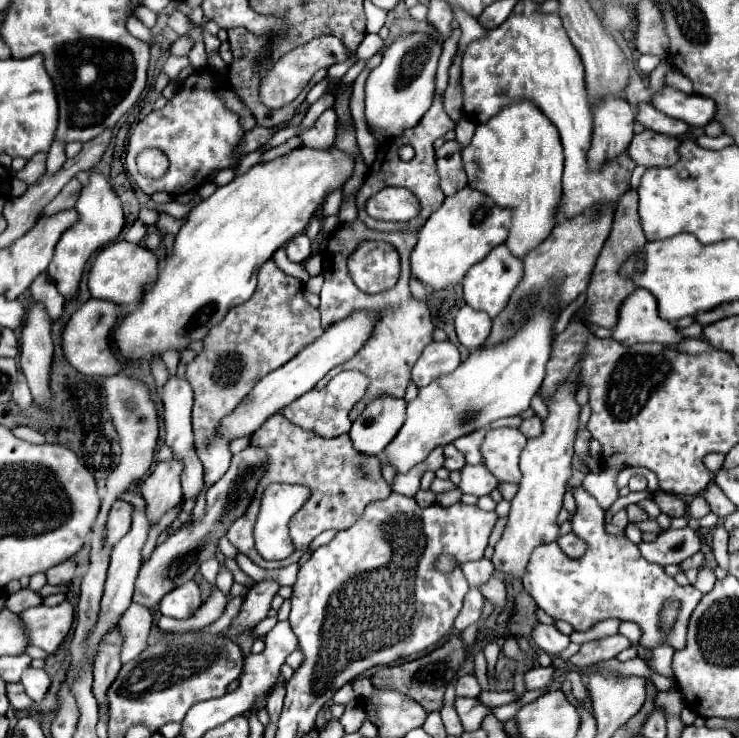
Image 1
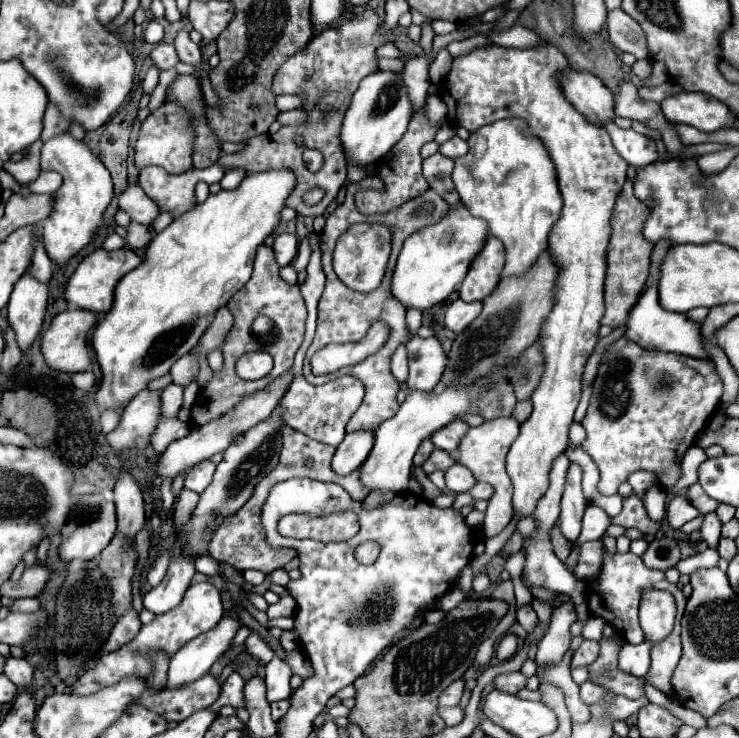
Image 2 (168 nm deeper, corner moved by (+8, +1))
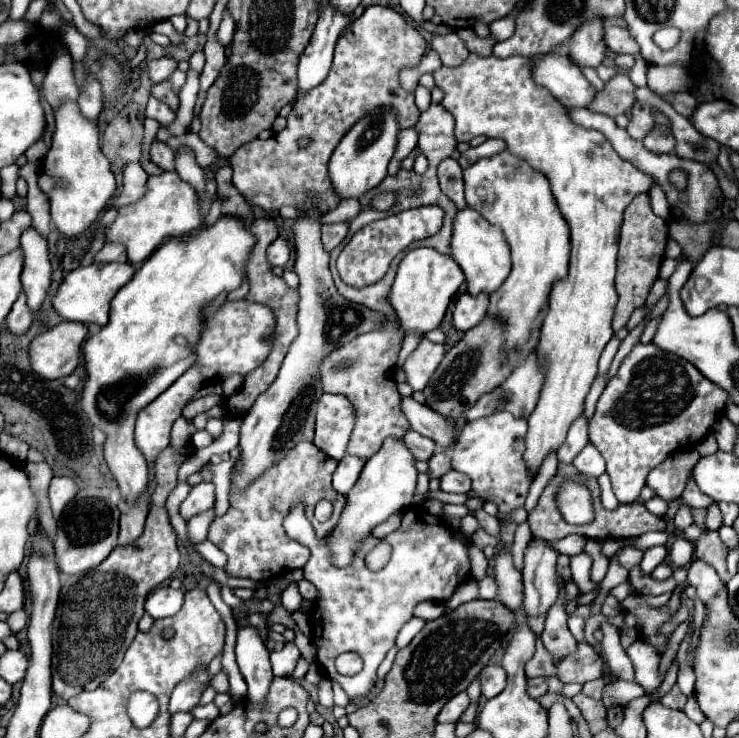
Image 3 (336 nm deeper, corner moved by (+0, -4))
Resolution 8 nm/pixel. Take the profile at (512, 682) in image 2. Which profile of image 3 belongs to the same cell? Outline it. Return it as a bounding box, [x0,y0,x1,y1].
[479,664,507,698]

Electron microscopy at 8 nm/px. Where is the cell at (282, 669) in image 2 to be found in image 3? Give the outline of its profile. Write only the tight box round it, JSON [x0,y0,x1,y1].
[271,642,301,678]

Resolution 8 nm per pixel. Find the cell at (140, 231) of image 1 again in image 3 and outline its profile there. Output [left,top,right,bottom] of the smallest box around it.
[95,242,127,262]

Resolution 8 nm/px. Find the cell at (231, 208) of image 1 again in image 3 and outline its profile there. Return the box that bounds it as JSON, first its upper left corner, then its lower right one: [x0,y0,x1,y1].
[81,216,255,502]

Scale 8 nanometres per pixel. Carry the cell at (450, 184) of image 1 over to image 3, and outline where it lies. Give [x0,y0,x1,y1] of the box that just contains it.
[437,158,467,210]

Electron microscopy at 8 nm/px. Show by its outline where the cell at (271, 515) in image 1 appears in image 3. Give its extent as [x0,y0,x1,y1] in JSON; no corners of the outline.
[283,504,471,698]

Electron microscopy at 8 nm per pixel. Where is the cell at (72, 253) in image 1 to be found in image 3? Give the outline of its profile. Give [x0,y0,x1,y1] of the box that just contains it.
[43,102,117,238]

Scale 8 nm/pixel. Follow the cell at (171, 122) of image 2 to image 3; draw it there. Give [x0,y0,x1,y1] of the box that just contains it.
[151,138,175,170]

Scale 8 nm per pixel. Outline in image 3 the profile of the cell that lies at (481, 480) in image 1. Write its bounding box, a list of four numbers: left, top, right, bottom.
[441,472,471,494]

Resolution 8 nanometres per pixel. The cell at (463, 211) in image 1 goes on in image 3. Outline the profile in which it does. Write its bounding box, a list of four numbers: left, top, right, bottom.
[391,248,465,332]

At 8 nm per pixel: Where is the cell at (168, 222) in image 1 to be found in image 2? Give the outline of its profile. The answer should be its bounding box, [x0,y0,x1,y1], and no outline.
[119,183,159,225]

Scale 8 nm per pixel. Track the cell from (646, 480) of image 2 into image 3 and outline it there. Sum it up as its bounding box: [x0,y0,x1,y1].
[647,452,699,500]

